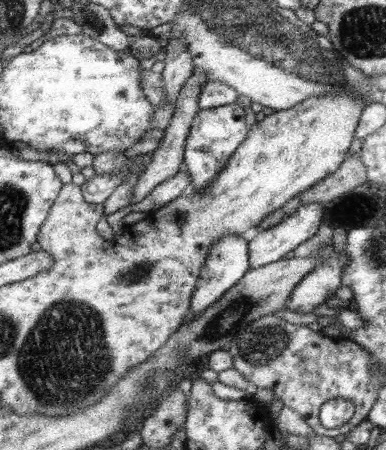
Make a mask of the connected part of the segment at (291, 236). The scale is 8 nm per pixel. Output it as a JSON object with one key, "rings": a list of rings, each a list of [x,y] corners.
{"rings":[[[301,204],[295,213],[259,234],[248,243],[251,267],[261,267],[279,260],[294,251],[317,233],[323,219],[324,204]]]}

